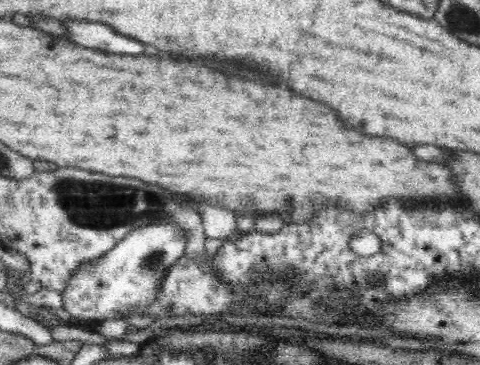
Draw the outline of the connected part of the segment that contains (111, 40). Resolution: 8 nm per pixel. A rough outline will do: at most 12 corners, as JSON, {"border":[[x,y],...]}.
{"border":[[62,22],[68,39],[114,54],[144,54],[144,44],[100,22]]}

